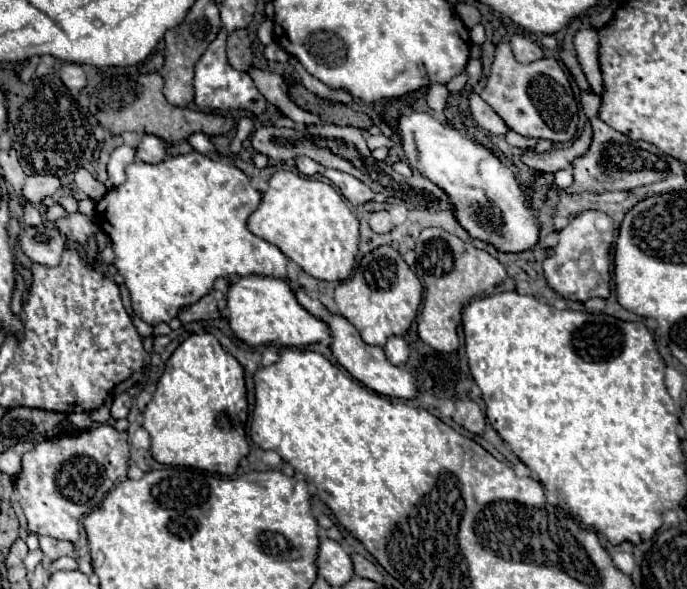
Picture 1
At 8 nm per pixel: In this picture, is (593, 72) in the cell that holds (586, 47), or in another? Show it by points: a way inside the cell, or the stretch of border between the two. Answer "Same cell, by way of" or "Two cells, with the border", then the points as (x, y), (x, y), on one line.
Same cell, by way of (589, 60)

